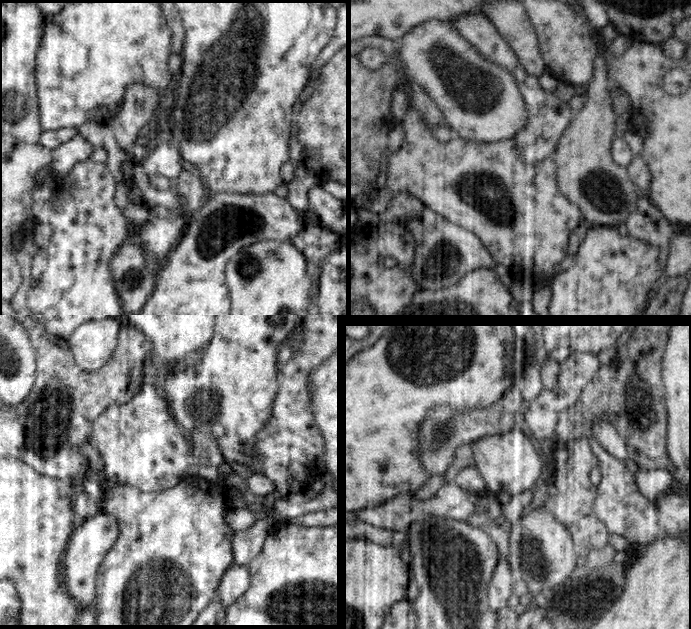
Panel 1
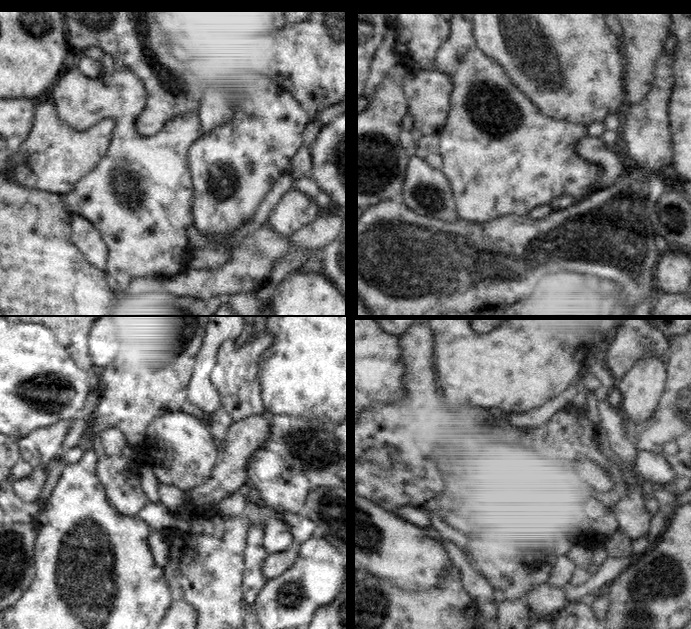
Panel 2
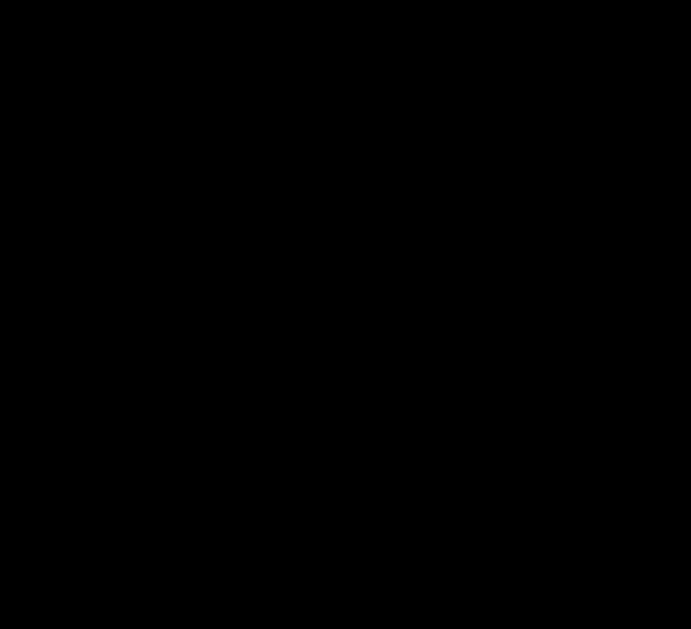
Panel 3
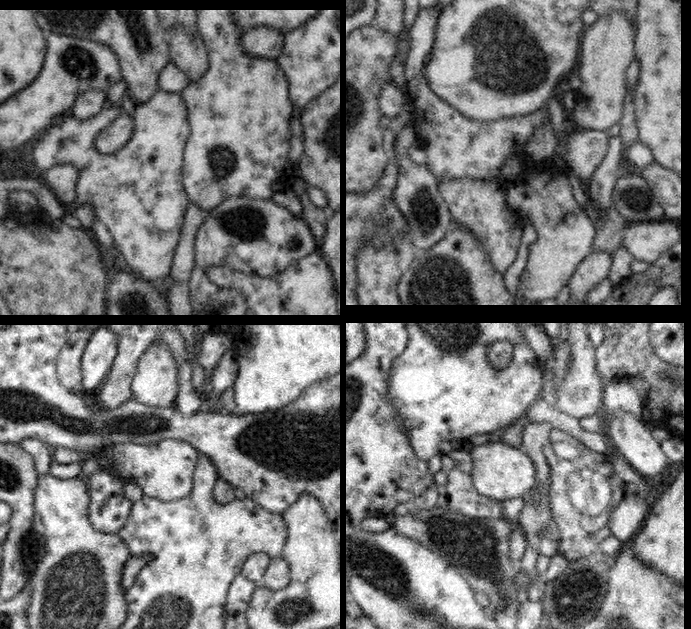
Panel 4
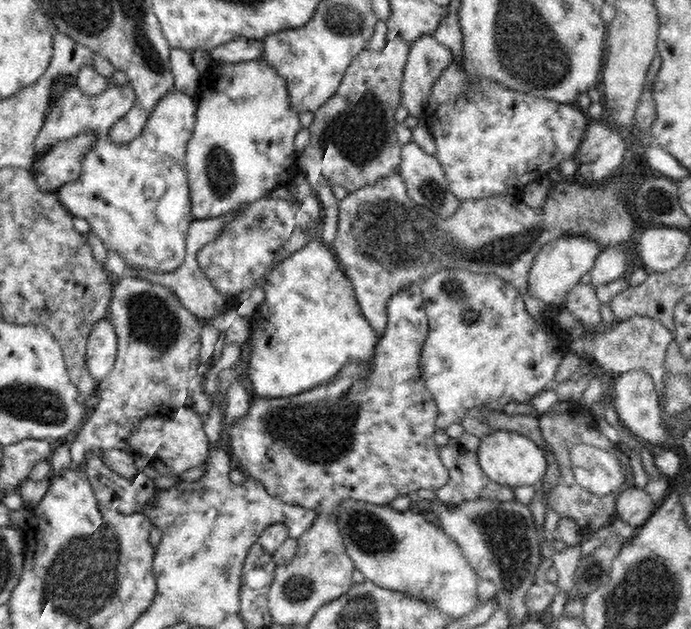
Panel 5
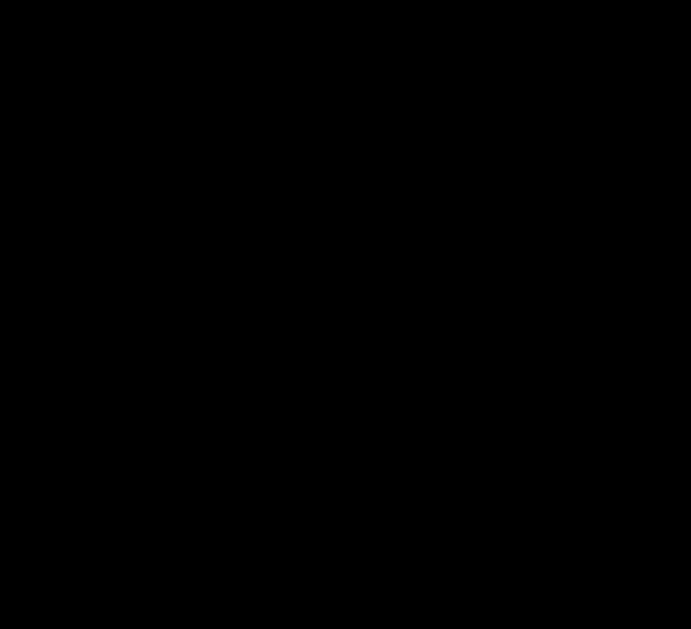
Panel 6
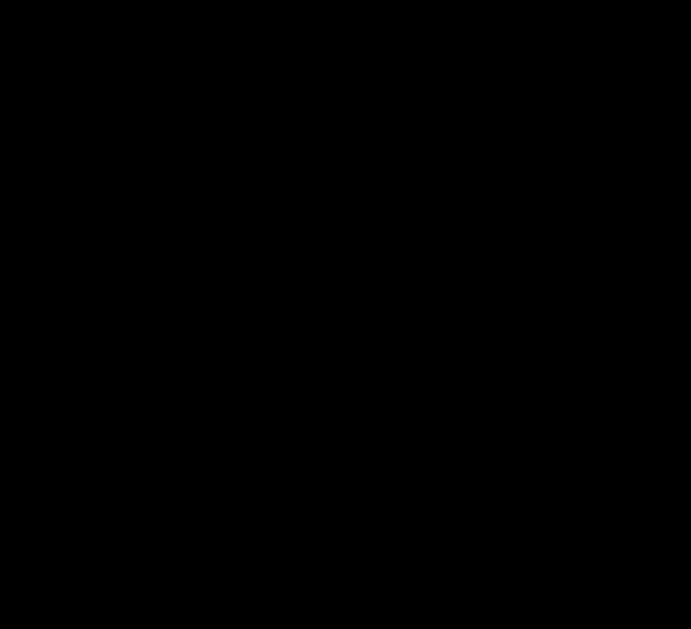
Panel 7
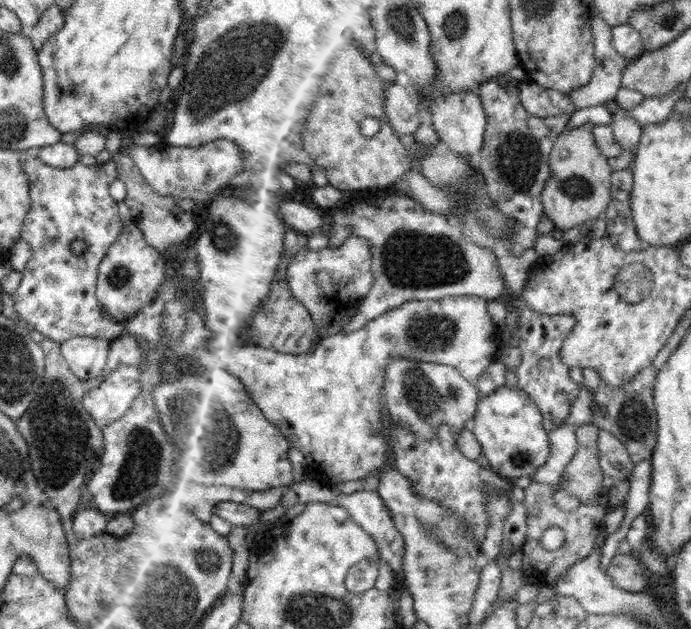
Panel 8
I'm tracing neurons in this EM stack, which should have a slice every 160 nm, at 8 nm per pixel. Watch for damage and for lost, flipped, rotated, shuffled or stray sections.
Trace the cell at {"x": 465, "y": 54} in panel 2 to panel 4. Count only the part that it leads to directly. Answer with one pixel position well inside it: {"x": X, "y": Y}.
{"x": 457, "y": 147}

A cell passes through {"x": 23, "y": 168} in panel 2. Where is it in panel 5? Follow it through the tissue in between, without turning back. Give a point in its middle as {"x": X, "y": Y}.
{"x": 62, "y": 166}

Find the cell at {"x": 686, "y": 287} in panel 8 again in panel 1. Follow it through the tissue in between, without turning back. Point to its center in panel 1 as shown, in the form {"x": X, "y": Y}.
{"x": 611, "y": 277}

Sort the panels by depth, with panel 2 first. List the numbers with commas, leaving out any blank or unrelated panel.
2, 5, 4, 1, 8

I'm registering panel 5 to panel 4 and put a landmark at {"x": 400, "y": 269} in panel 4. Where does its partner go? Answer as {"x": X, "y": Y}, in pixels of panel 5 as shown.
{"x": 414, "y": 271}

